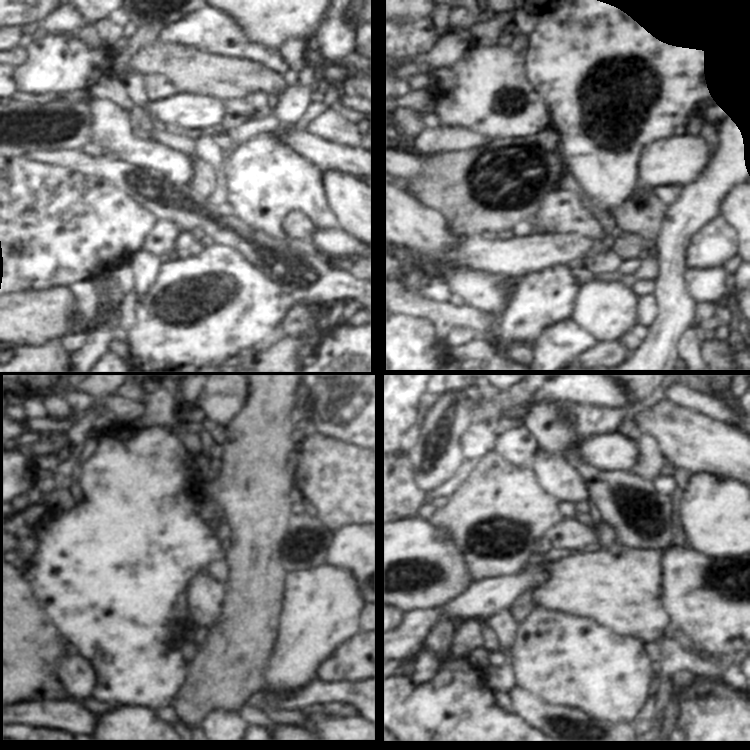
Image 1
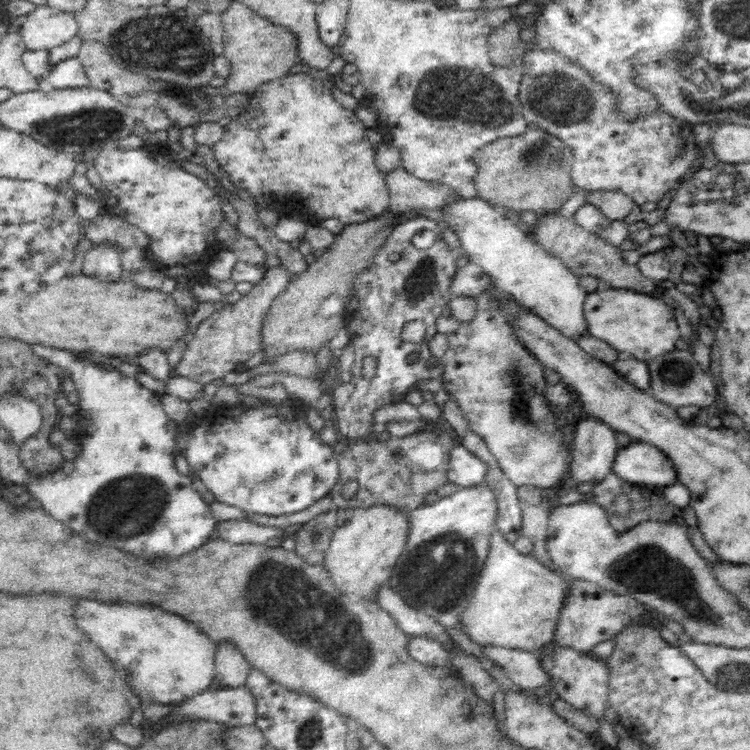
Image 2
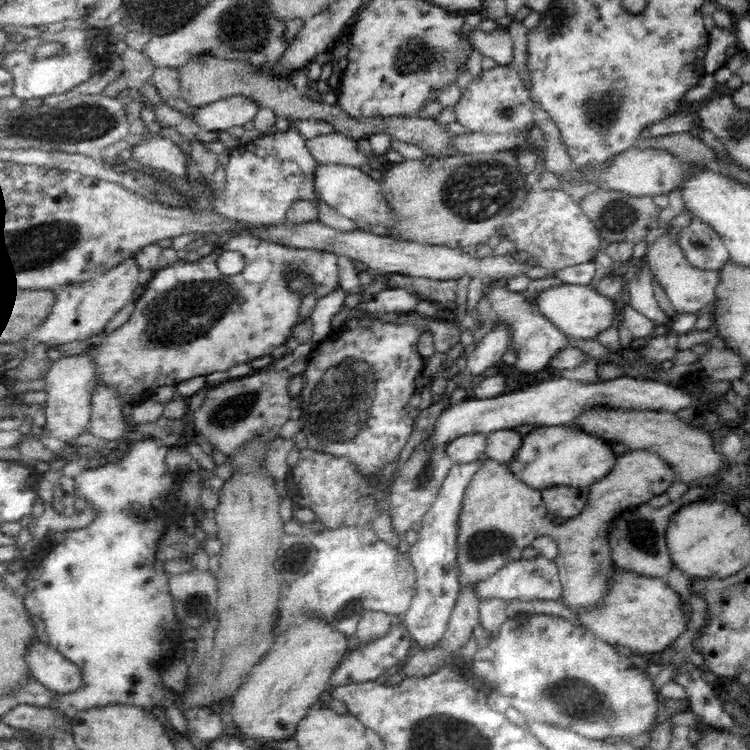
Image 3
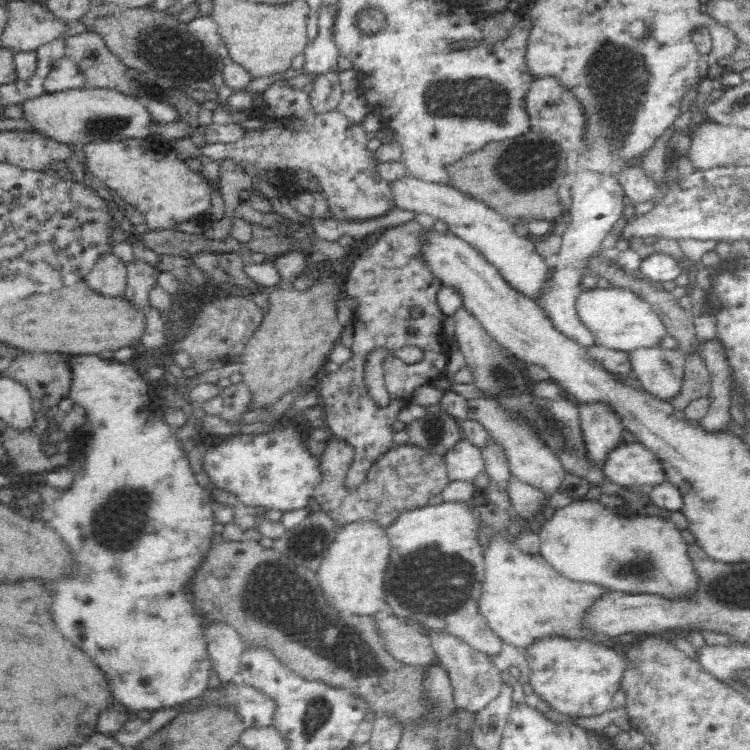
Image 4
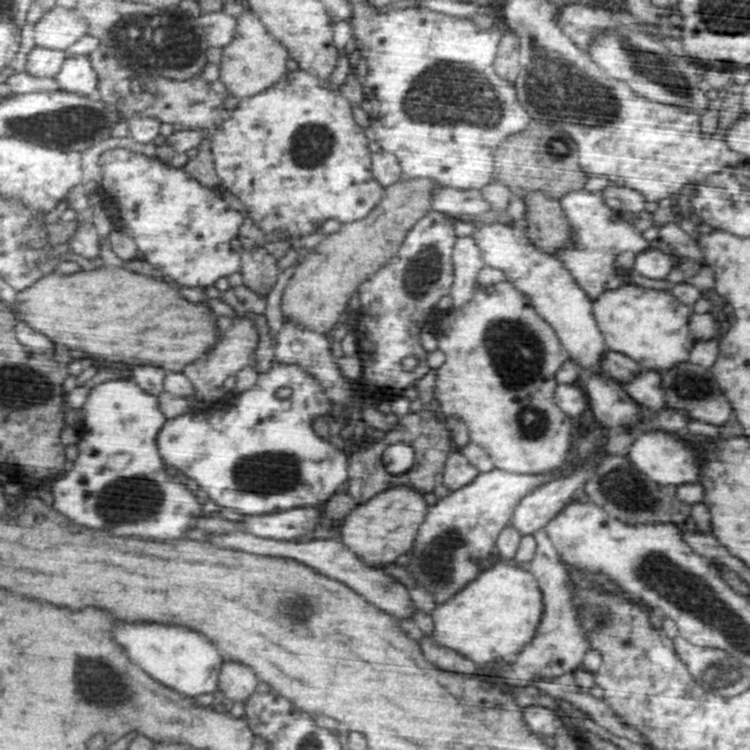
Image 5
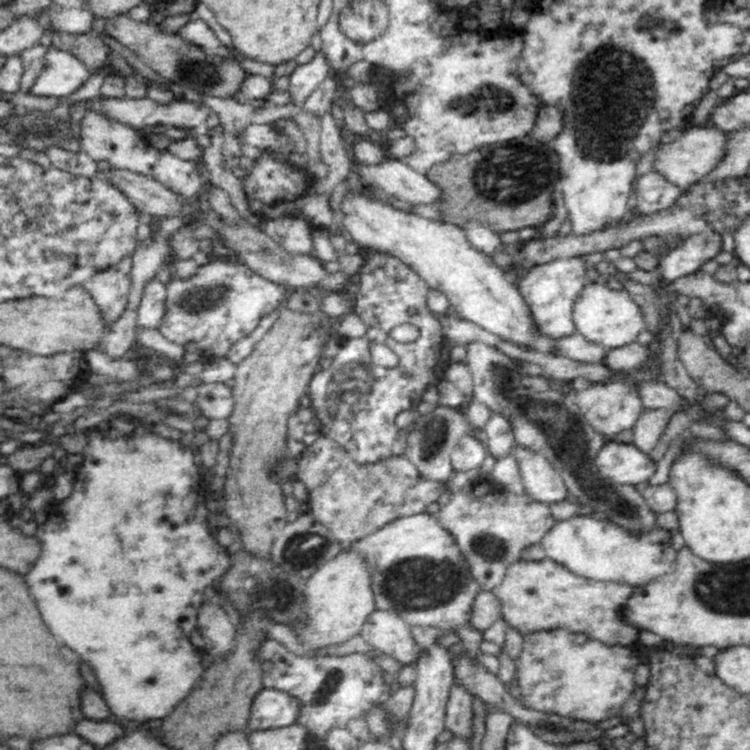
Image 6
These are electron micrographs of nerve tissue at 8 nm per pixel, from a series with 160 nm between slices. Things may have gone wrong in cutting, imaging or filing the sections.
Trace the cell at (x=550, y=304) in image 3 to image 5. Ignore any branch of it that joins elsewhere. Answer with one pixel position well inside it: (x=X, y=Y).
(x=651, y=326)

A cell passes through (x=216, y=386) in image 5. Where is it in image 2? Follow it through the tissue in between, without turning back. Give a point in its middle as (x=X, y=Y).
(x=221, y=345)

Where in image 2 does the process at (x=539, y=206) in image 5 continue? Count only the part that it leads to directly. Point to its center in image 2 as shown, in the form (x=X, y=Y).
(x=588, y=255)

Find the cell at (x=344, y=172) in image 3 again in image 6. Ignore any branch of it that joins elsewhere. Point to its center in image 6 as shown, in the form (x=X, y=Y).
(x=439, y=252)

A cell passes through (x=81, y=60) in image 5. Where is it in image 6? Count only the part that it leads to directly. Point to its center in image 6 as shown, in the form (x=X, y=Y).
(x=64, y=75)

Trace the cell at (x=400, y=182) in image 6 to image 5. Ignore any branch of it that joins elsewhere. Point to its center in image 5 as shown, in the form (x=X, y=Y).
(x=544, y=278)

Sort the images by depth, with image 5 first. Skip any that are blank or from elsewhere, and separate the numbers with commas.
5, 2, 4, 6, 1, 3

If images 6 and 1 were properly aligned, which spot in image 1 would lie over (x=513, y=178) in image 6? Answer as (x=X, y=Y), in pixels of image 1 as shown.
(x=524, y=172)

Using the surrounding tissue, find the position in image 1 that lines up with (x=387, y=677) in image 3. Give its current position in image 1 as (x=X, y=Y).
(x=395, y=667)

